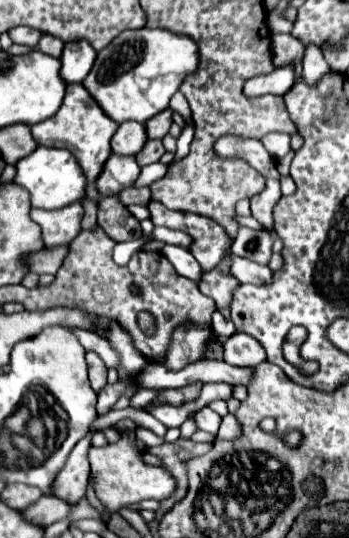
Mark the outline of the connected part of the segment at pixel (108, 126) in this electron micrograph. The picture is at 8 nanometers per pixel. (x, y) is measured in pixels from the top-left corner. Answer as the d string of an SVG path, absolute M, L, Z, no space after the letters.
M68 84L66 86L66 96L64 96L64 102L62 102L60 110L52 118L40 122L38 126L32 126L32 136L40 146L68 148L76 156L78 164L82 166L82 170L84 170L84 174L88 178L86 194L91 200L99 202L101 195L96 189L96 178L100 176L106 160L112 154L110 140L112 140L116 130L118 130L118 122L110 120L104 114L104 110L84 90L82 84Z

